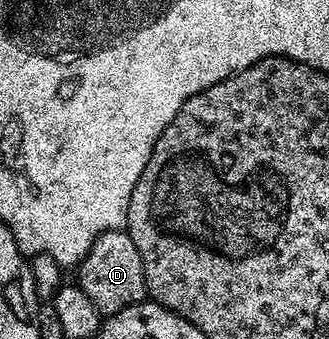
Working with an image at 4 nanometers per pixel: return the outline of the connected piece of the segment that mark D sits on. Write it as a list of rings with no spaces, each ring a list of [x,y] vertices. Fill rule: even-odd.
[[[128,230],[104,231],[91,245],[84,259],[77,264],[75,274],[76,285],[106,316],[114,315],[136,303],[146,302],[147,281],[143,273],[143,257],[139,257],[139,249],[135,249],[135,241],[131,241]]]

